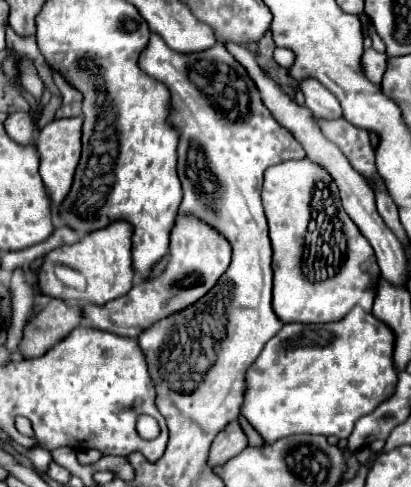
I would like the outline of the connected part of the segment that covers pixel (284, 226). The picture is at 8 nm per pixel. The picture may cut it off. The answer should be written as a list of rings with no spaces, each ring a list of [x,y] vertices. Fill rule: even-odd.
[[[310,158],[270,166],[264,174],[262,206],[274,252],[272,308],[282,322],[338,322],[354,306],[371,312],[378,290],[376,256],[344,212],[340,190],[326,168]]]

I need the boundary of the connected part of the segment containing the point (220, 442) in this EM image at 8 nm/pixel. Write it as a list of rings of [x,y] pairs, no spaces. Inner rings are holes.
[[[234,420],[232,424],[228,424],[228,428],[224,428],[212,442],[210,452],[208,452],[208,466],[216,468],[216,466],[224,466],[230,458],[238,456],[242,450],[246,448],[246,436],[240,430],[238,422]]]

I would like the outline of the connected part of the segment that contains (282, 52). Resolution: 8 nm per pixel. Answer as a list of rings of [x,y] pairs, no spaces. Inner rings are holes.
[[[276,48],[276,50],[274,50],[274,60],[276,60],[280,66],[290,68],[292,62],[294,62],[294,54],[292,54],[290,50],[286,50],[286,48]]]

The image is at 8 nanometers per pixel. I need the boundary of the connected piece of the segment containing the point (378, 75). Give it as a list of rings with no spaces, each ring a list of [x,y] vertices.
[[[372,48],[364,50],[364,54],[362,54],[362,72],[372,84],[380,84],[384,70],[386,70],[386,54],[378,54]]]

